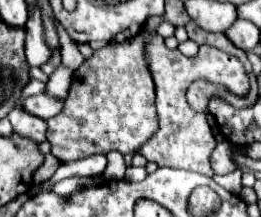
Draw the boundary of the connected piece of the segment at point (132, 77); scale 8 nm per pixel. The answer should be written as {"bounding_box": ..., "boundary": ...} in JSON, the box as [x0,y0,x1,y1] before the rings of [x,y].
{"bounding_box":[48,35,158,161],"boundary":[[[142,35],[124,43],[108,43],[74,71],[62,113],[48,119],[48,141],[54,157],[60,161],[75,161],[112,149],[126,155],[138,151],[142,143],[154,135],[158,129],[154,81],[142,59],[142,47]]]}

